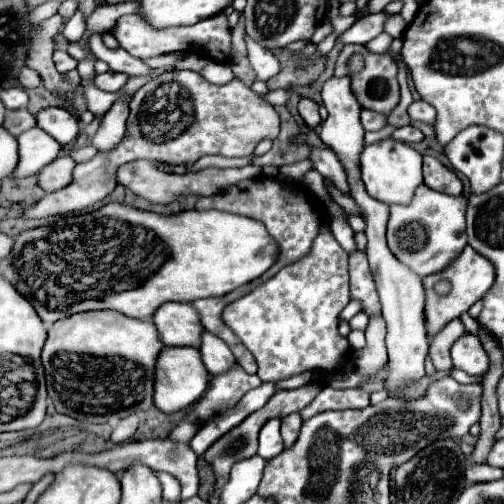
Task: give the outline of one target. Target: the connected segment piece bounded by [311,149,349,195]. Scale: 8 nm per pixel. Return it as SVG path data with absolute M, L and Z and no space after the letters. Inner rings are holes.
M313 149L311 153L311 159L315 163L315 169L325 177L325 179L331 179L333 185L349 195L347 191L347 175L343 175L343 165L339 163L337 155L331 151L331 149Z

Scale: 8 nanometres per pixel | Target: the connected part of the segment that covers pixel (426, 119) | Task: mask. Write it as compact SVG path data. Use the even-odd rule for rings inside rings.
M413 101L409 105L409 115L411 115L413 121L423 121L423 123L427 123L431 127L435 123L435 109L425 101Z

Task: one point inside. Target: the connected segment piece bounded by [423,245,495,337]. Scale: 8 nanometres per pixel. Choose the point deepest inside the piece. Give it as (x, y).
(471, 276)

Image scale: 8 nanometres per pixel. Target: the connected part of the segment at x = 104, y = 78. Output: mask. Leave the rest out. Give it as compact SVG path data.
M107 71L107 73L101 73L101 75L95 75L93 83L95 87L103 89L103 91L119 91L125 83L127 83L127 75L125 73L115 73L115 71Z

